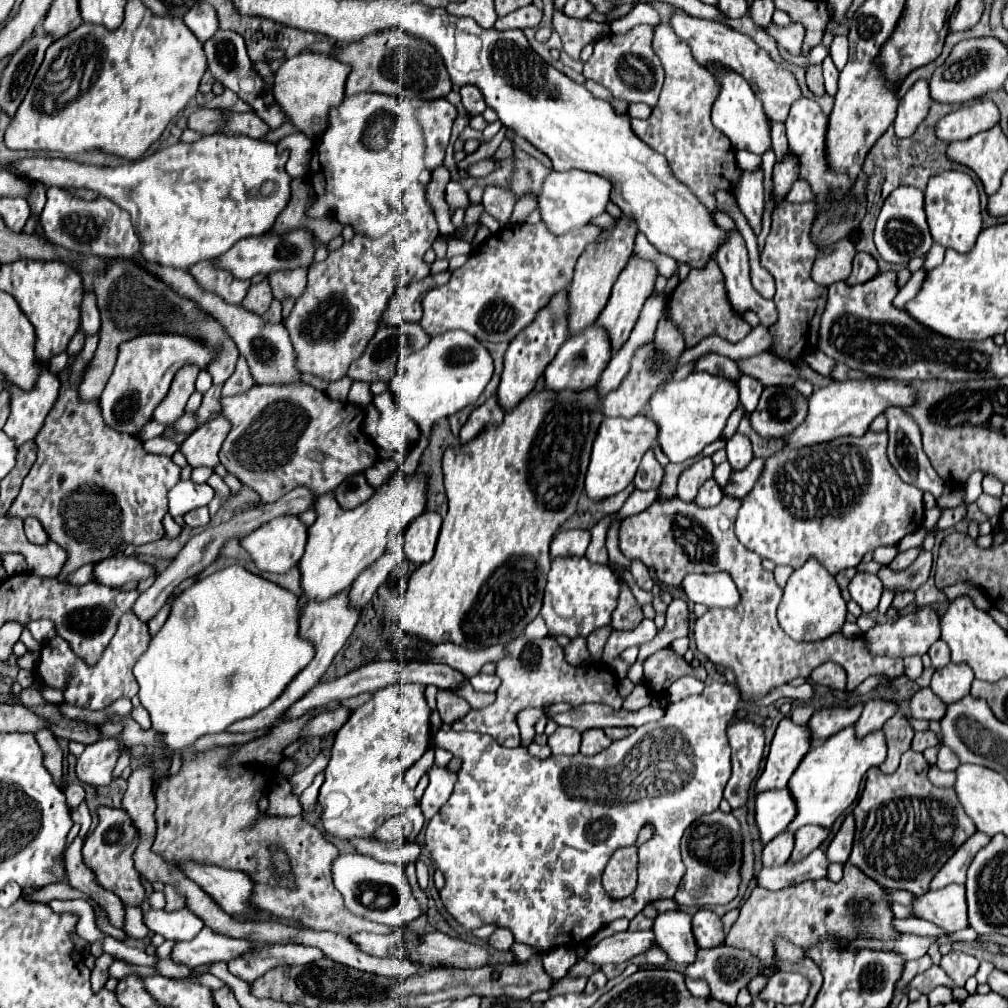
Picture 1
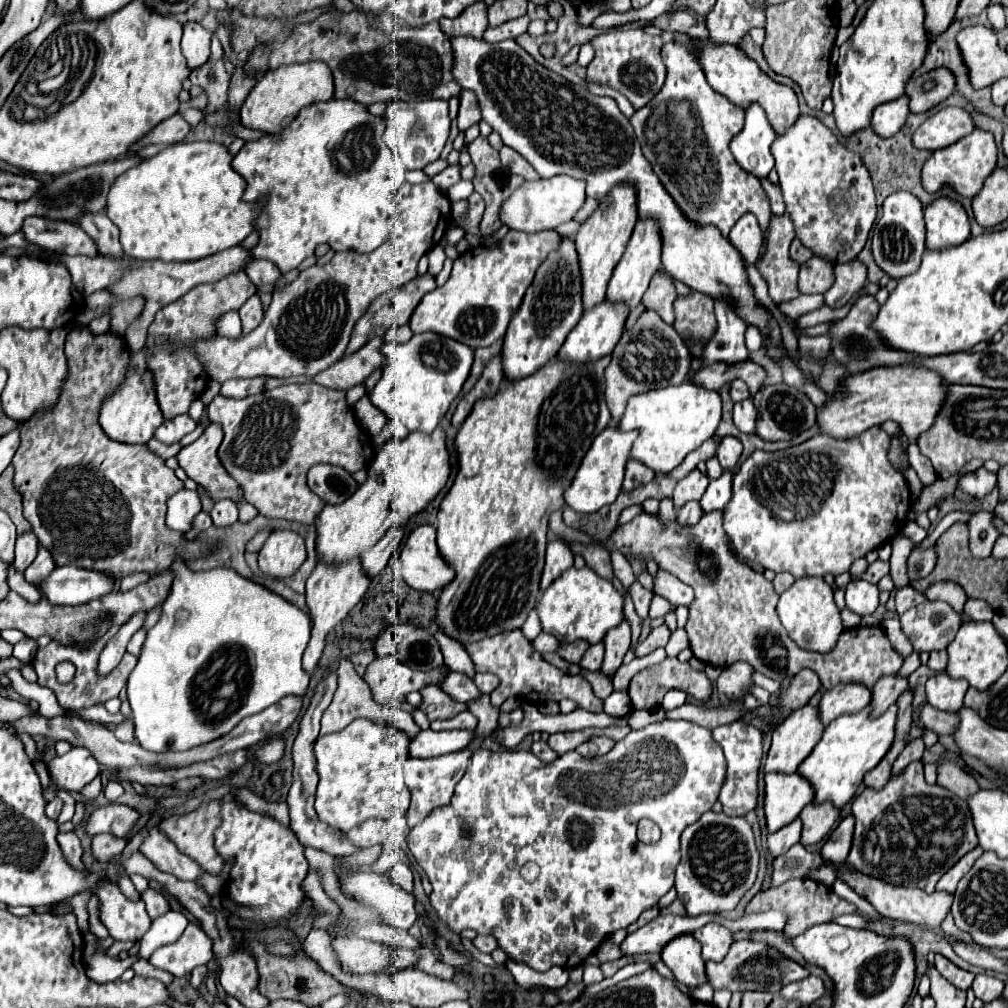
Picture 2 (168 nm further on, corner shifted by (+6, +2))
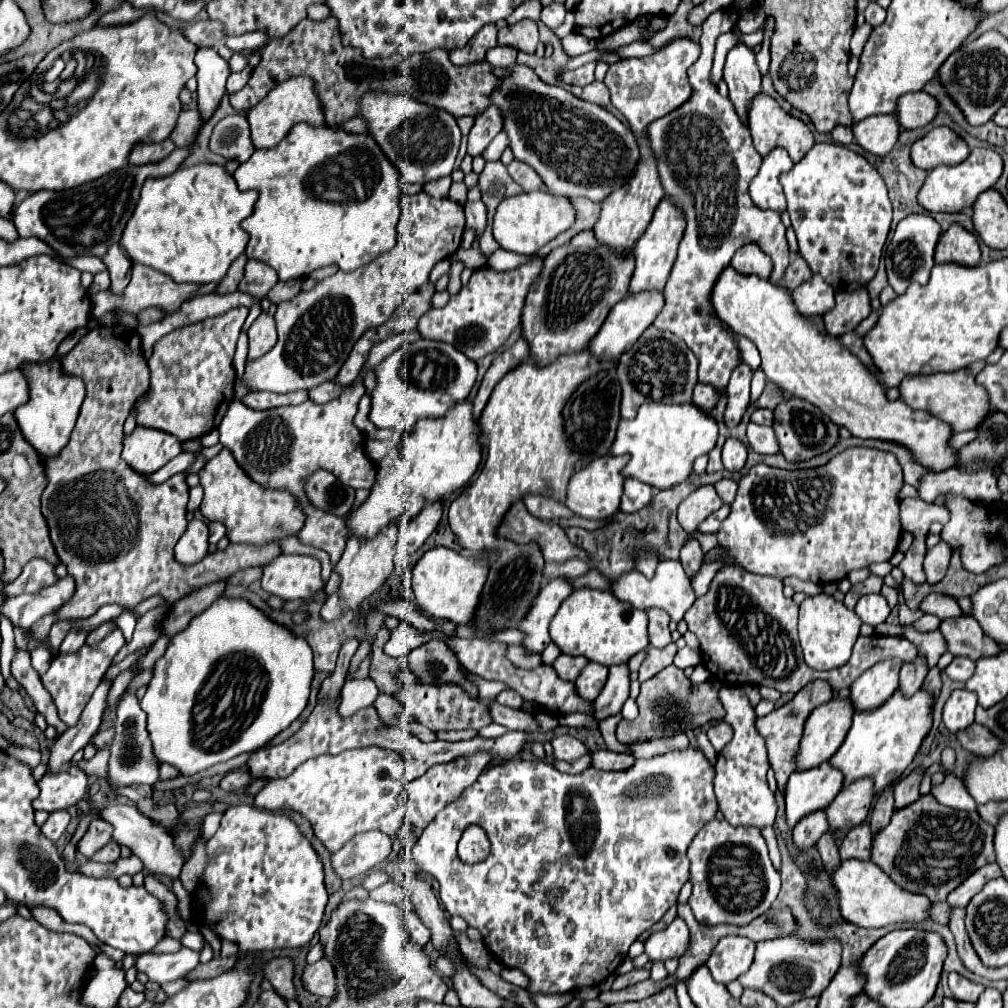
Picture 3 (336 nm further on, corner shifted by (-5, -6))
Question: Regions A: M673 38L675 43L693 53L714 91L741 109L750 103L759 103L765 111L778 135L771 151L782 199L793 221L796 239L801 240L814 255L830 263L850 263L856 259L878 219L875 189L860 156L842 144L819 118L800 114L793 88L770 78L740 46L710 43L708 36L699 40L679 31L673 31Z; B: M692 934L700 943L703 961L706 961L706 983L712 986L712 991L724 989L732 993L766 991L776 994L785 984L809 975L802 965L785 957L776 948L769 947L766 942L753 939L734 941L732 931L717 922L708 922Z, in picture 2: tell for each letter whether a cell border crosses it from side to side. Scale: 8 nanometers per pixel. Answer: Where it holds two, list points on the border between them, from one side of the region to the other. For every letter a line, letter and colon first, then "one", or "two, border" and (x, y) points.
A: two, border (800, 114), (782, 134), (778, 135)
B: two, border (734, 941), (722, 959), (706, 961)

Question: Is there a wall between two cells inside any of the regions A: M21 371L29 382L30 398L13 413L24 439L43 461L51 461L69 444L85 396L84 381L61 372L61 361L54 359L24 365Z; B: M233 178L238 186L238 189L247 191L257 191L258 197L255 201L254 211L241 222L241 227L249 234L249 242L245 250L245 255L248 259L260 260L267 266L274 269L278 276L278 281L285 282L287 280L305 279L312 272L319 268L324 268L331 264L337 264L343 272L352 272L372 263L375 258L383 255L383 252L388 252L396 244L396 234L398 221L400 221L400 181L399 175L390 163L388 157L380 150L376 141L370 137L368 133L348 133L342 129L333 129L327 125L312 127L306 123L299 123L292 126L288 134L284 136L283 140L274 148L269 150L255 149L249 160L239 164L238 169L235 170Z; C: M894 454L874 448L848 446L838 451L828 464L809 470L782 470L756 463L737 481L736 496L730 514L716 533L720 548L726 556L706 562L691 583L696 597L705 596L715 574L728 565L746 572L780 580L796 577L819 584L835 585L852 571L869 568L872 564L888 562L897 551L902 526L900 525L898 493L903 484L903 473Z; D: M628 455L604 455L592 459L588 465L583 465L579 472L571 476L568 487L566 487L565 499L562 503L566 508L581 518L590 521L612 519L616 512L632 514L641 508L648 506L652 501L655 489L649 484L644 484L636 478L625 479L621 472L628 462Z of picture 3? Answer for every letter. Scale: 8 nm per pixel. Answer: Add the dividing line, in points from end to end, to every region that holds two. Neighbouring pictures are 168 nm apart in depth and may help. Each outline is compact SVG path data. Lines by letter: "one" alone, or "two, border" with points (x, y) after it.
A: one
B: one
C: one
D: two, border (625, 479), (622, 486), (622, 495), (619, 499), (619, 510)

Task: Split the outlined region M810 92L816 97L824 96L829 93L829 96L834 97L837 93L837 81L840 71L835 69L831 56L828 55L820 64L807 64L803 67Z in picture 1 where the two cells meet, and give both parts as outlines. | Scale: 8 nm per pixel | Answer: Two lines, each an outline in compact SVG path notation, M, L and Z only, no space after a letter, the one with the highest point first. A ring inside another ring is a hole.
M830 55L825 57L822 62L822 73L824 77L824 88L826 93L829 93L829 96L834 97L838 90L837 81L840 71L835 69L835 65L833 65L833 60L831 59Z
M822 63L820 64L807 64L803 67L810 92L816 97L821 97L826 94L824 88L824 77L822 73Z

